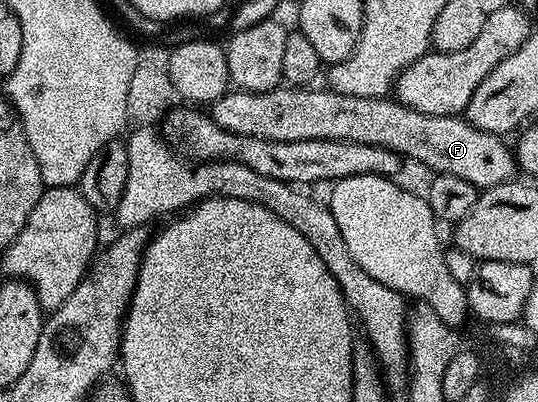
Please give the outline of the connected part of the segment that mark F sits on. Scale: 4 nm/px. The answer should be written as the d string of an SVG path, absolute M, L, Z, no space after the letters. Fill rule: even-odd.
M279 87L263 93L228 91L221 99L209 106L208 112L215 123L236 135L268 139L269 141L303 141L304 139L324 139L325 141L351 141L384 147L397 153L407 162L419 161L431 174L456 175L456 179L468 179L478 190L491 189L516 177L516 153L505 145L496 133L480 131L472 127L465 116L437 117L412 111L412 107L402 105L397 99L386 97L357 97L340 95L329 87Z

